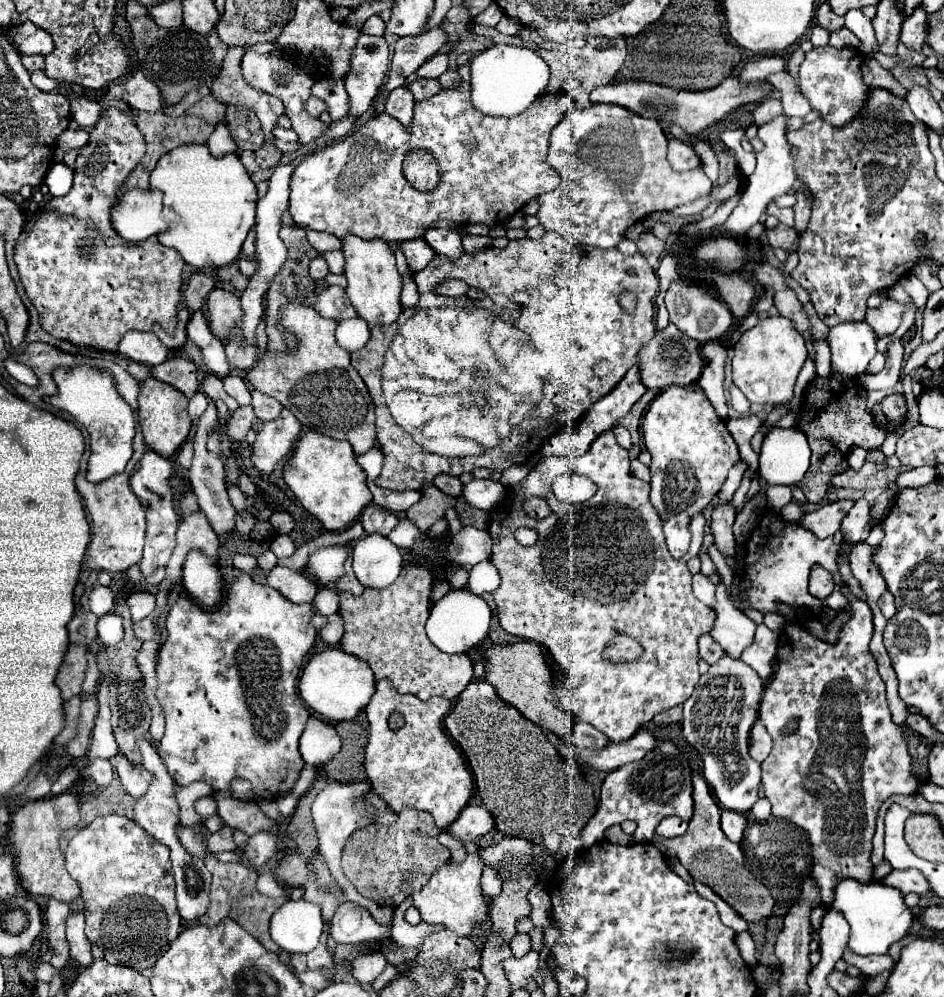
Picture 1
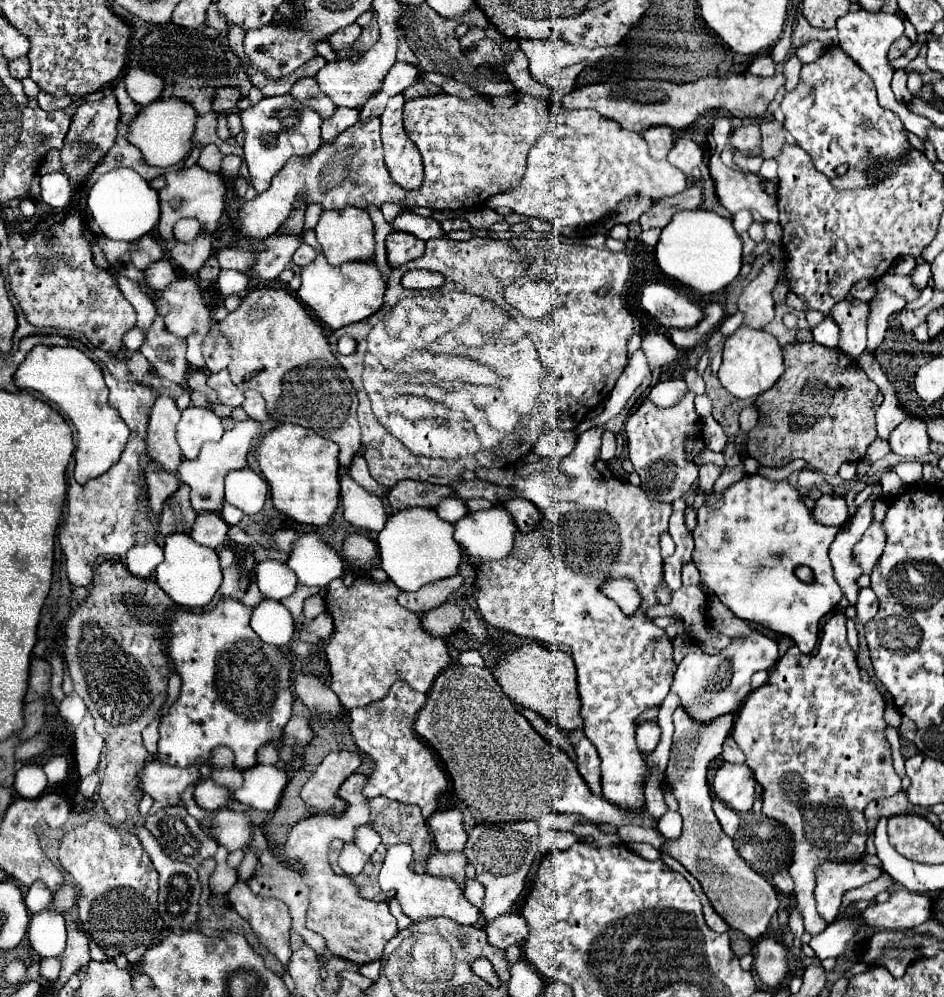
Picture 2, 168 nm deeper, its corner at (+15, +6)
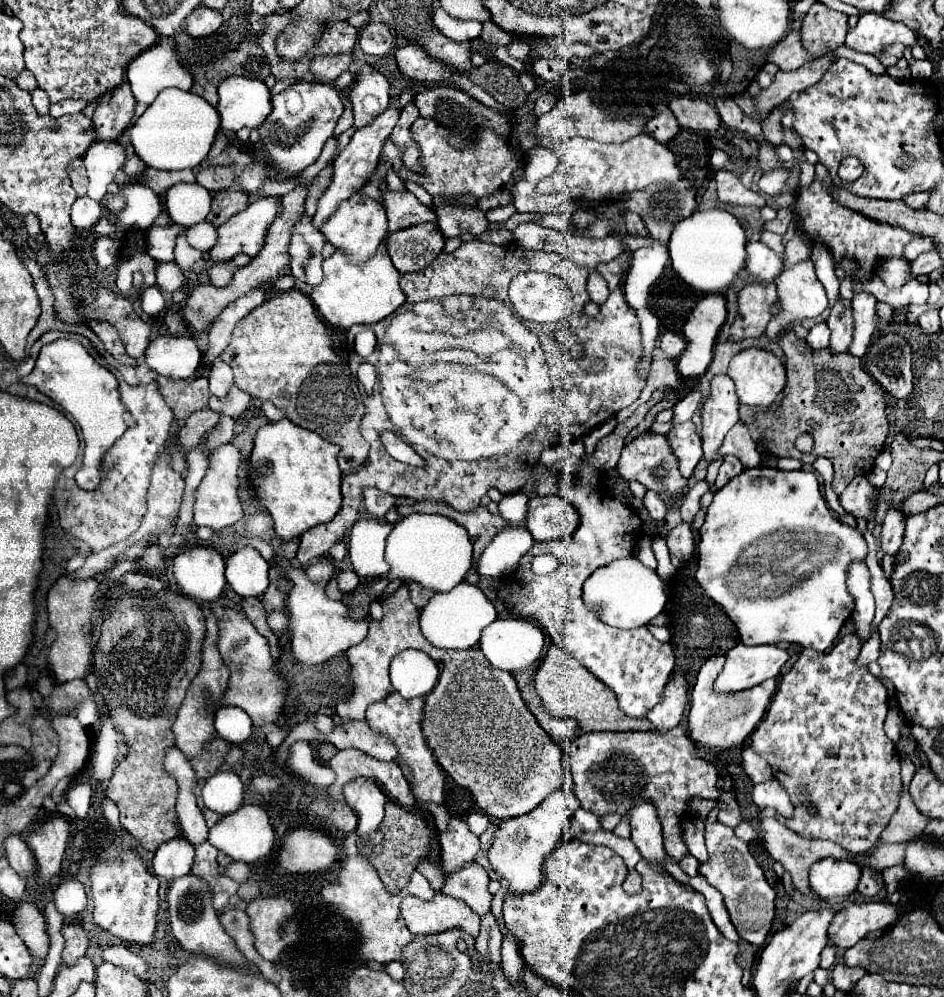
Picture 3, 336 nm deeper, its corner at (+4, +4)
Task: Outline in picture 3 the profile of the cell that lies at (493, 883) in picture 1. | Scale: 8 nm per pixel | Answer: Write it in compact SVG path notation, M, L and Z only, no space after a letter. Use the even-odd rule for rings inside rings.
M491 913L481 917L481 933L475 941L477 953L489 963L489 971L497 971L501 965L501 931Z

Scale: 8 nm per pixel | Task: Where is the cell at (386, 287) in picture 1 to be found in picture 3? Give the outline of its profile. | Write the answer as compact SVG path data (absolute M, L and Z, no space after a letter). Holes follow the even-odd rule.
M355 193L349 199L345 199L343 203L339 203L335 213L321 225L321 233L327 237L327 241L331 245L341 249L351 263L353 261L363 263L375 253L375 249L379 247L379 243L387 235L385 207L379 201L375 201L363 193Z

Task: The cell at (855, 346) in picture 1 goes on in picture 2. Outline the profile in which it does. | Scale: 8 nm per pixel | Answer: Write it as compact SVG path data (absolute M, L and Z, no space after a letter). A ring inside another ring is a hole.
M830 315L824 317L824 321L812 331L812 335L814 335L816 343L820 343L828 349L838 349L838 345L840 345L840 327Z

